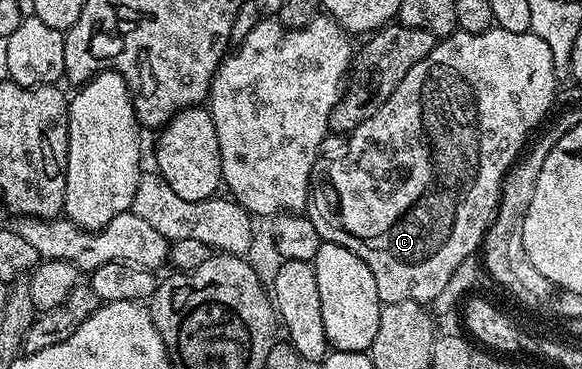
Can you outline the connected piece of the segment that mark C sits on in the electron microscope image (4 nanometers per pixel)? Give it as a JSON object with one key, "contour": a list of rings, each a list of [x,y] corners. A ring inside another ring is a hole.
{"contour":[[[497,26],[490,28],[484,34],[468,34],[454,31],[451,36],[439,39],[435,43],[432,54],[428,54],[392,90],[388,102],[368,118],[359,128],[349,133],[346,144],[346,153],[339,160],[334,160],[330,168],[316,170],[310,175],[310,192],[306,195],[304,215],[316,226],[319,241],[344,246],[344,250],[352,250],[356,258],[360,258],[372,270],[372,278],[376,278],[376,294],[380,294],[383,304],[392,302],[416,302],[423,306],[429,305],[444,290],[448,278],[452,278],[452,270],[464,262],[464,258],[474,256],[482,247],[482,240],[494,221],[498,209],[498,199],[502,189],[502,179],[511,164],[518,159],[527,143],[526,135],[541,122],[554,100],[554,67],[552,66],[552,50],[534,32],[524,34],[511,34],[508,30]]]}

